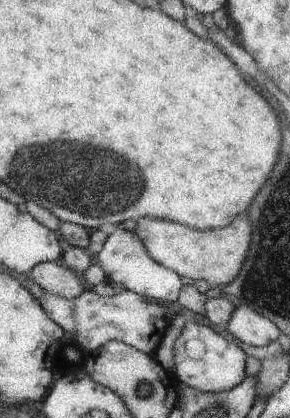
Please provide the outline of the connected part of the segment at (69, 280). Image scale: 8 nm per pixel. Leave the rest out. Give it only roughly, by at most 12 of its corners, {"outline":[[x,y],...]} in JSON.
{"outline":[[63,264],[35,265],[28,276],[44,291],[72,299],[83,282]]}

